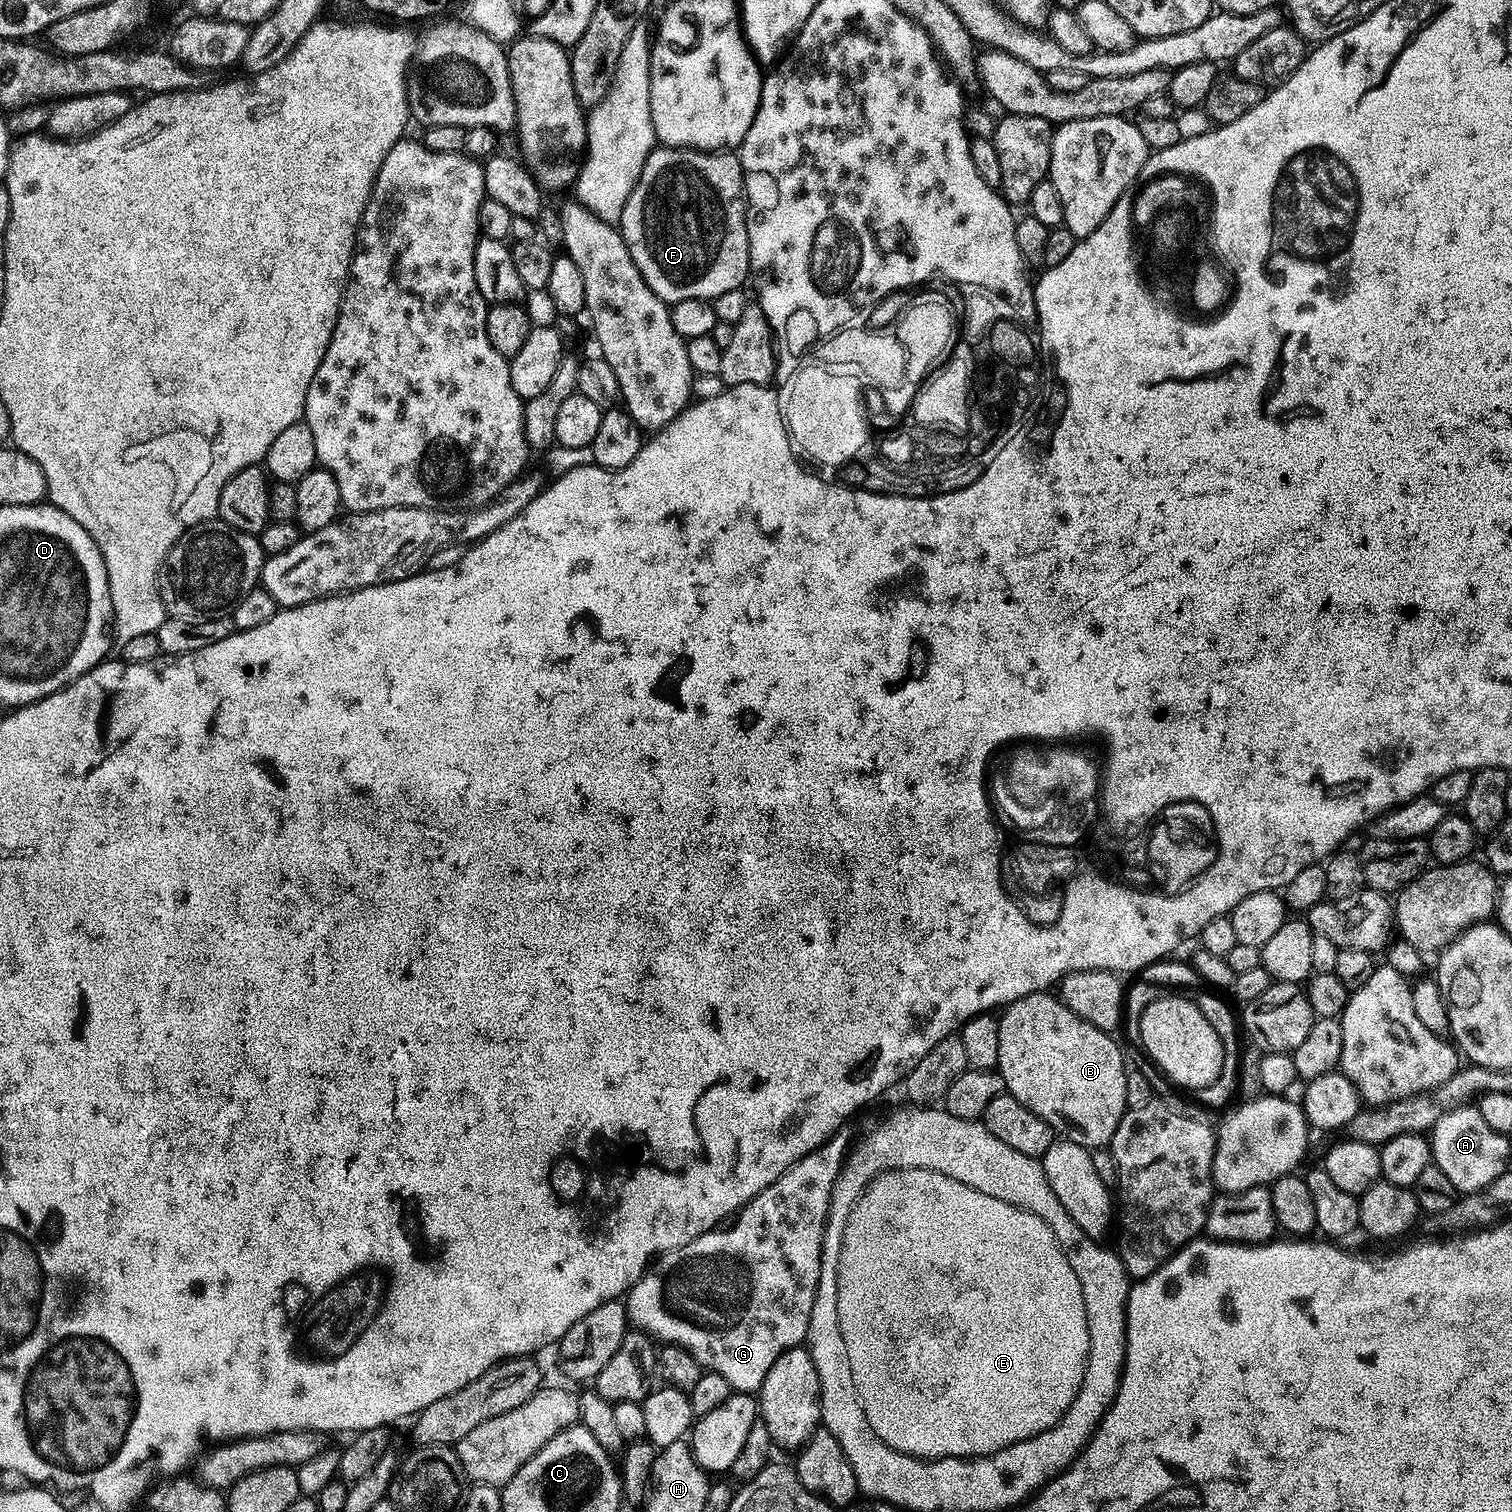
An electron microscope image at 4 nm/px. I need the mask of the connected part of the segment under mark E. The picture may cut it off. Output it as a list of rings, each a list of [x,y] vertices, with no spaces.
[[[894,1168],[891,1172],[882,1172],[865,1188],[858,1202],[853,1204],[852,1213],[846,1222],[846,1230],[842,1238],[842,1250],[838,1258],[838,1326],[842,1330],[842,1339],[846,1341],[846,1354],[850,1357],[850,1370],[854,1374],[854,1390],[858,1390],[858,1398],[862,1402],[862,1410],[866,1414],[866,1422],[870,1422],[870,1430],[886,1442],[895,1452],[914,1456],[922,1460],[942,1460],[945,1458],[975,1458],[993,1456],[998,1450],[1014,1446],[1026,1438],[1034,1438],[1046,1430],[1050,1430],[1066,1414],[1066,1410],[1074,1402],[1078,1390],[1082,1386],[1084,1371],[1088,1365],[1088,1319],[1086,1306],[1082,1298],[1082,1286],[1078,1282],[1078,1274],[1066,1262],[1066,1254],[1058,1246],[1050,1226],[1038,1218],[1038,1214],[1030,1214],[1018,1206],[1010,1206],[1010,1202],[1002,1202],[998,1198],[990,1198],[990,1194],[982,1194],[982,1190],[974,1190],[954,1178],[934,1170],[921,1168]]]

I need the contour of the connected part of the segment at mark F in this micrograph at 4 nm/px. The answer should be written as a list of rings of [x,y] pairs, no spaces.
[[[657,146],[652,149],[650,155],[646,158],[646,166],[642,166],[642,174],[638,178],[638,182],[634,186],[634,190],[630,194],[630,198],[626,202],[626,210],[622,210],[622,218],[618,225],[620,232],[624,236],[626,246],[630,250],[630,258],[634,258],[634,266],[638,266],[638,270],[642,274],[642,278],[646,282],[646,286],[650,286],[650,290],[658,298],[662,298],[665,304],[671,306],[682,302],[682,298],[698,298],[699,300],[715,301],[716,296],[724,296],[727,292],[732,292],[744,279],[749,279],[750,265],[748,262],[748,221],[746,219],[746,197],[744,195],[744,168],[740,165],[740,157],[735,151],[721,150],[719,152],[697,152],[695,148],[670,148],[667,146]]]

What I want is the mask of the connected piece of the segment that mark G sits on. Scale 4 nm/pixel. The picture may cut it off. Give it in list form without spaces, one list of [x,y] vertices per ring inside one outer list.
[[[840,1134],[832,1136],[821,1148],[815,1148],[813,1152],[803,1156],[801,1160],[795,1160],[773,1184],[766,1186],[766,1190],[762,1190],[740,1209],[735,1217],[735,1220],[737,1220],[733,1228],[724,1226],[719,1230],[704,1232],[686,1246],[676,1248],[672,1252],[663,1253],[651,1265],[650,1270],[641,1276],[639,1282],[633,1288],[629,1288],[626,1293],[626,1307],[631,1327],[648,1333],[649,1336],[664,1344],[677,1344],[679,1348],[686,1349],[698,1361],[701,1369],[714,1374],[722,1374],[722,1378],[726,1378],[726,1382],[730,1382],[730,1386],[736,1392],[759,1393],[766,1374],[770,1374],[770,1366],[774,1366],[774,1362],[778,1362],[778,1358],[783,1352],[791,1348],[801,1347],[808,1339],[810,1306],[814,1306],[814,1294],[818,1290],[824,1219],[828,1217],[830,1190],[834,1184],[834,1178],[839,1174],[840,1167],[844,1164],[846,1158],[846,1147],[844,1148],[842,1137],[843,1135]]]

